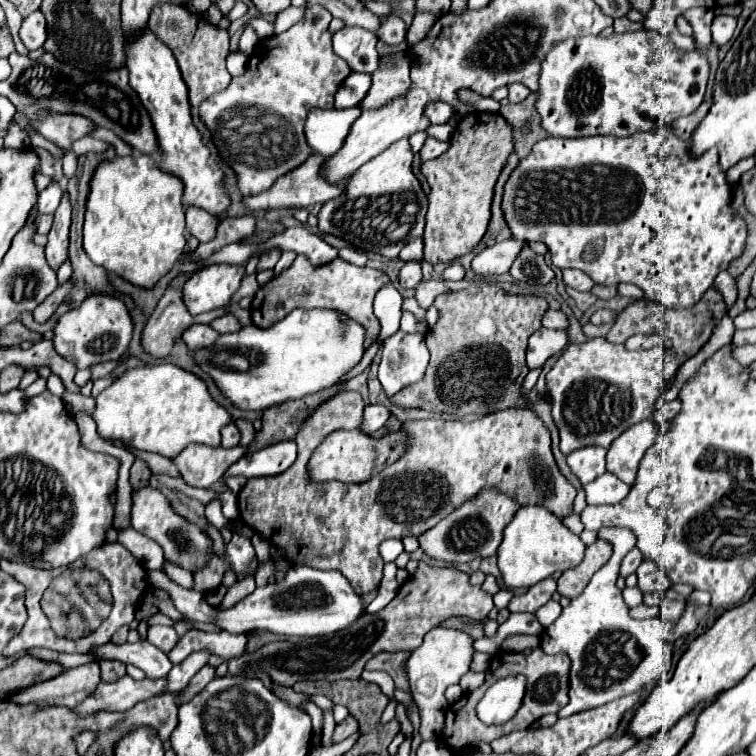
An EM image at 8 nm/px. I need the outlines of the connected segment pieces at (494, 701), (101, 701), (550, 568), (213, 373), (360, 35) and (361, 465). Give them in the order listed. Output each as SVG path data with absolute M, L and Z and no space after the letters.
M510 675L498 679L488 687L486 695L480 699L476 713L488 725L502 725L508 719L512 719L512 715L516 715L524 695L526 695L526 677Z
M124 675L114 683L100 683L96 695L90 695L82 705L76 707L76 711L84 715L98 709L128 711L136 703L164 693L166 687L168 687L168 677L160 677L160 679L146 677L142 681L136 681L130 675Z
M524 505L504 527L504 541L498 547L498 567L510 589L530 587L538 581L558 575L584 559L586 545L544 505Z
M294 309L274 327L242 327L236 333L222 335L210 349L194 351L192 357L236 407L262 411L336 385L362 361L364 341L366 329L342 311Z
M342 27L332 35L334 53L340 55L352 71L374 73L378 67L376 53L378 37L372 31L360 27Z
M334 431L330 433L312 453L308 461L310 481L342 481L342 483L364 483L378 475L384 467L394 463L406 447L406 435L402 431L388 431L382 439L374 439L362 431Z

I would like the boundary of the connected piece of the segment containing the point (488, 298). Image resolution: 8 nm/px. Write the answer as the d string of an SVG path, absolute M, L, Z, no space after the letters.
M470 285L468 289L438 295L434 307L438 309L438 321L426 333L430 351L426 375L422 381L398 391L392 401L400 407L418 407L458 417L468 413L494 413L508 407L526 407L520 391L522 379L530 371L524 359L526 343L528 337L540 329L540 319L548 309L548 301L538 295L508 295L496 285Z

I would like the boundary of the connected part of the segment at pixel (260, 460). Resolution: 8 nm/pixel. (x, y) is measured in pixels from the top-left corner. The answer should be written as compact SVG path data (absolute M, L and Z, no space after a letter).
M280 441L240 459L224 473L224 479L238 477L238 475L246 479L278 475L286 471L292 463L294 463L294 441Z

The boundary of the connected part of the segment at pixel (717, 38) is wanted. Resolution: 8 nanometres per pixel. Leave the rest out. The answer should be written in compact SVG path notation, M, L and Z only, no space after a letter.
M716 15L712 21L712 41L714 45L722 47L730 41L732 33L736 29L736 19L732 15Z

